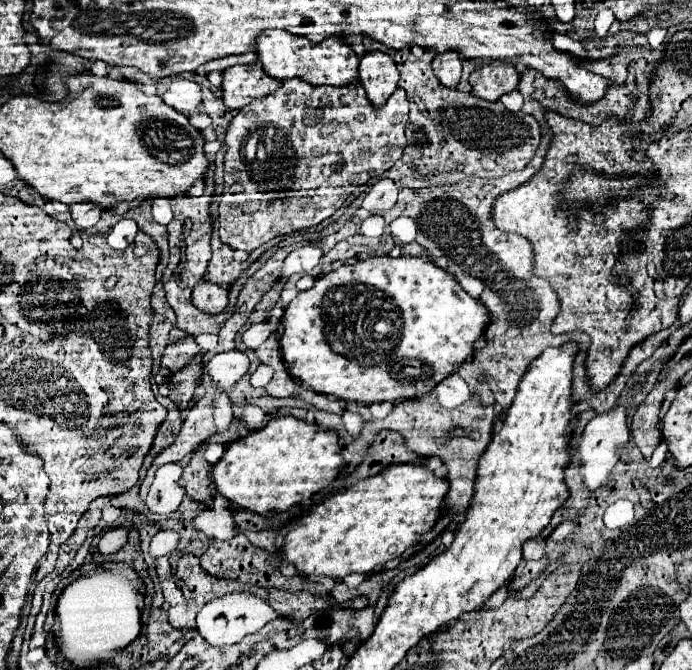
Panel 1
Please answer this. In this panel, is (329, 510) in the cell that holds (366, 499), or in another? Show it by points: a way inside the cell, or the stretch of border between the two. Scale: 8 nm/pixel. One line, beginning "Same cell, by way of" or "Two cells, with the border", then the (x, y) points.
Same cell, by way of (345, 517), (332, 516)

